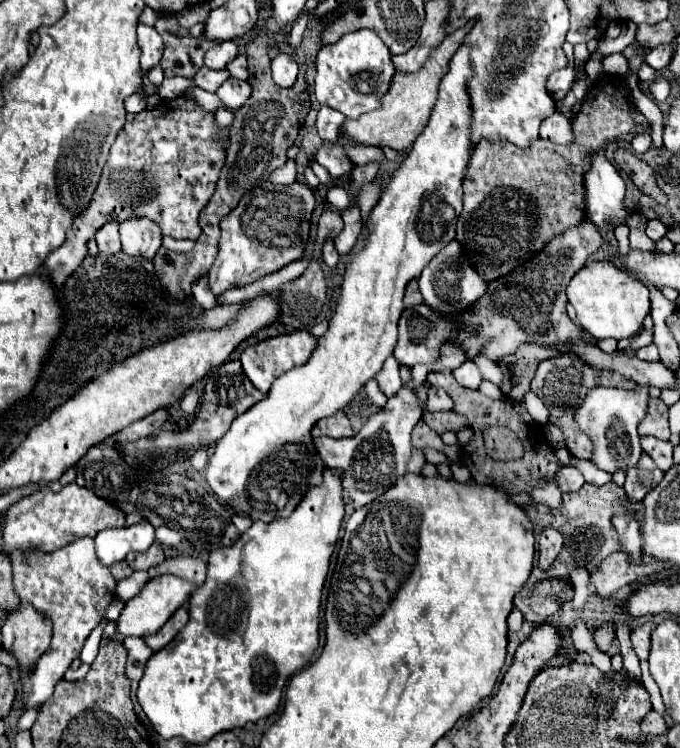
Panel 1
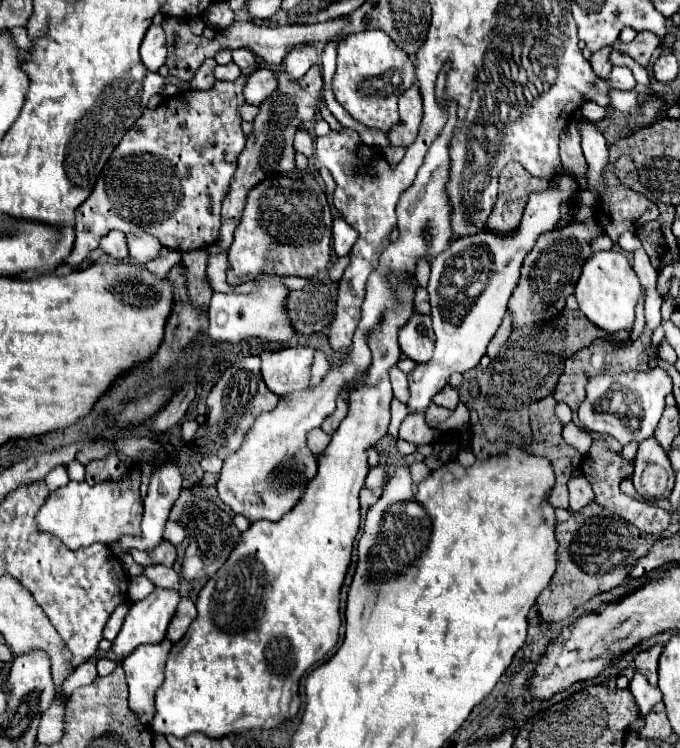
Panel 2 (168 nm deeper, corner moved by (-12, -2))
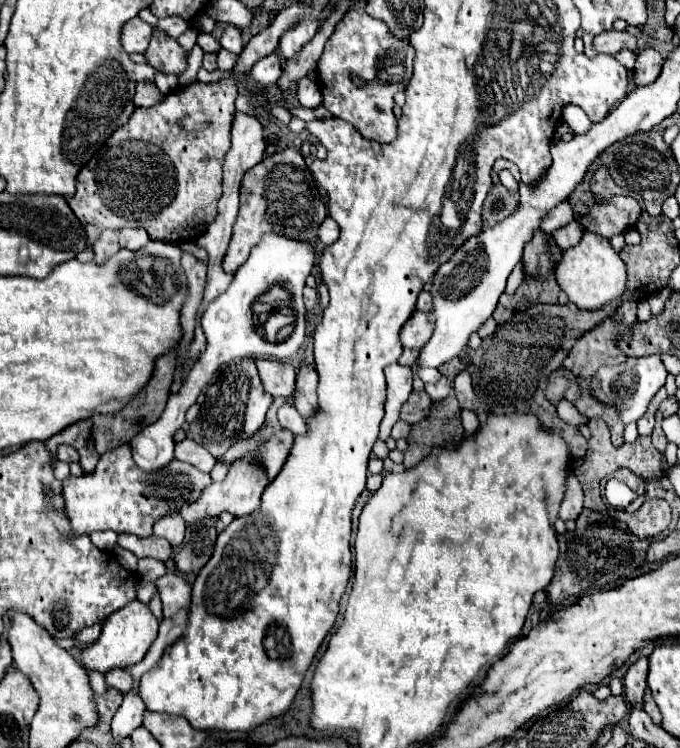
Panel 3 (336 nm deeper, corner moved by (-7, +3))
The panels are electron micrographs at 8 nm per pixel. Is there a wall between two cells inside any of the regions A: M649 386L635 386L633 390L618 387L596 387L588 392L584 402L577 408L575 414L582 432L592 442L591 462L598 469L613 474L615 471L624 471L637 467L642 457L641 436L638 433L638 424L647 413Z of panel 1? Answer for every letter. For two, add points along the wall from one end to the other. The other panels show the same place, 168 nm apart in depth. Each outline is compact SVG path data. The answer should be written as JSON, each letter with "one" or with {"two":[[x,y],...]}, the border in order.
{"A":"one"}

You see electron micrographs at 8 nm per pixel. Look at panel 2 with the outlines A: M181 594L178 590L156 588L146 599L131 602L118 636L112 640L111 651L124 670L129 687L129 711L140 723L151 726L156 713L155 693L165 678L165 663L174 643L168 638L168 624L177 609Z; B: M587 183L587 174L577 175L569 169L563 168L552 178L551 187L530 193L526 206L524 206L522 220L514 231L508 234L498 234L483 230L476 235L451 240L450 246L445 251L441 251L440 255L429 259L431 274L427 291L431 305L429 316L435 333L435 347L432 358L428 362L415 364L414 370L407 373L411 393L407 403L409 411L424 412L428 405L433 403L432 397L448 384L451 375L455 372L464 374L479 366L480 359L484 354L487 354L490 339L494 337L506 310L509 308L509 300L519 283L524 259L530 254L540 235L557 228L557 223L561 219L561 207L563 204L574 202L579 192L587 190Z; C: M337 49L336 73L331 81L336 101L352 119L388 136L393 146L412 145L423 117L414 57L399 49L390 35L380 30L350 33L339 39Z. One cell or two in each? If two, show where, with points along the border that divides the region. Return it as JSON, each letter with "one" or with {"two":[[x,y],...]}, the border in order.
{"A":{"two":[[165,638],[160,642],[140,644],[119,662]]},"B":"one","C":{"two":[[416,84],[414,83],[397,99],[398,121],[389,131],[388,136]]}}

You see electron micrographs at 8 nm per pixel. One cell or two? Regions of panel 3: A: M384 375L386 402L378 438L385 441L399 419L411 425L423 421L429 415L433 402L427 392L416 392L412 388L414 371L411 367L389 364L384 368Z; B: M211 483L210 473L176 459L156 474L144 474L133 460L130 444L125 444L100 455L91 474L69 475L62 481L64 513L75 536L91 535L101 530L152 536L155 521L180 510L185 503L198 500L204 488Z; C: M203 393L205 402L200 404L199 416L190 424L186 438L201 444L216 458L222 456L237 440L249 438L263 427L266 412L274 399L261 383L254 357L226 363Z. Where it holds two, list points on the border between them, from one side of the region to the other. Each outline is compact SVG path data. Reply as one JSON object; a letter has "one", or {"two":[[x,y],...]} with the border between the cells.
{"A":{"two":[[413,389],[400,408],[400,418]]},"B":"one","C":"one"}

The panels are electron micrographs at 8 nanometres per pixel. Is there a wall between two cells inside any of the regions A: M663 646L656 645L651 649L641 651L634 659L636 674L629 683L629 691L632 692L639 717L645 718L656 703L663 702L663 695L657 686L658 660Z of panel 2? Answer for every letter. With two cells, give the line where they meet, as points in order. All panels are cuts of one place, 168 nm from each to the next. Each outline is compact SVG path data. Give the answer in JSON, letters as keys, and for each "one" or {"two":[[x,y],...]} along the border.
{"A":{"two":[[636,672],[646,680],[656,686]]}}

